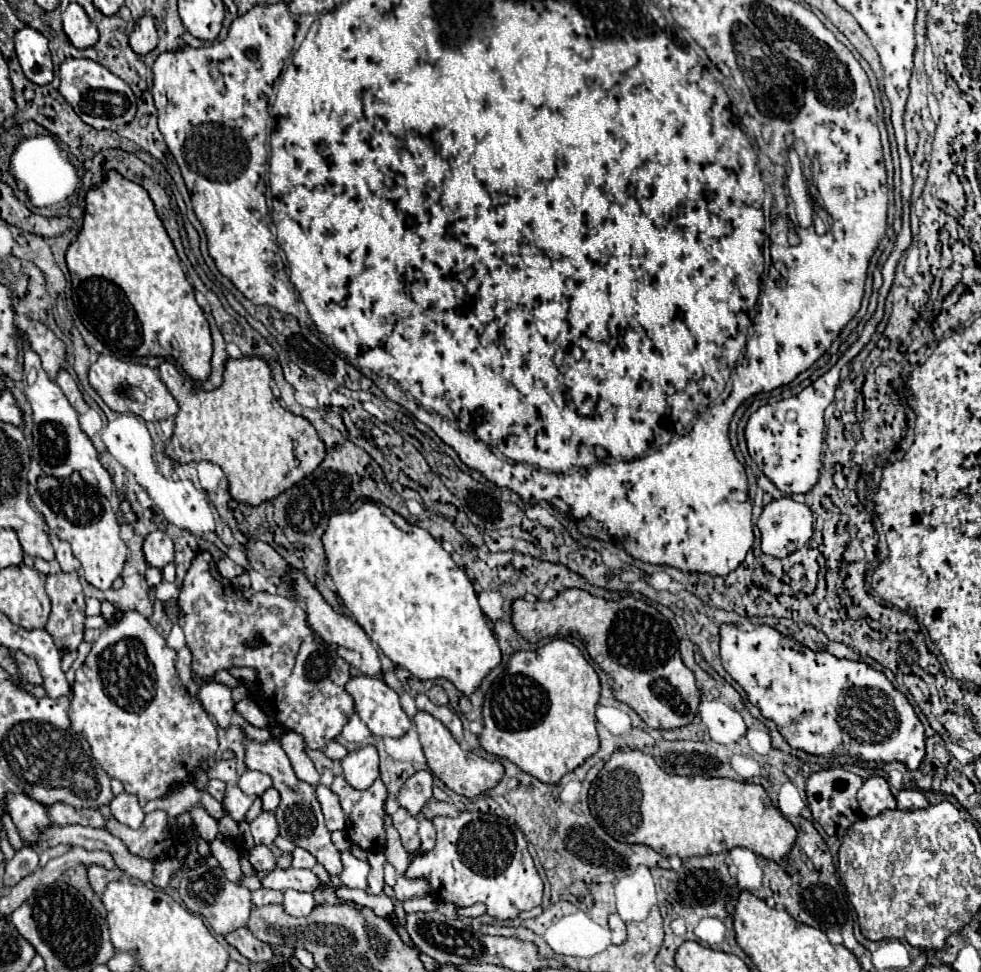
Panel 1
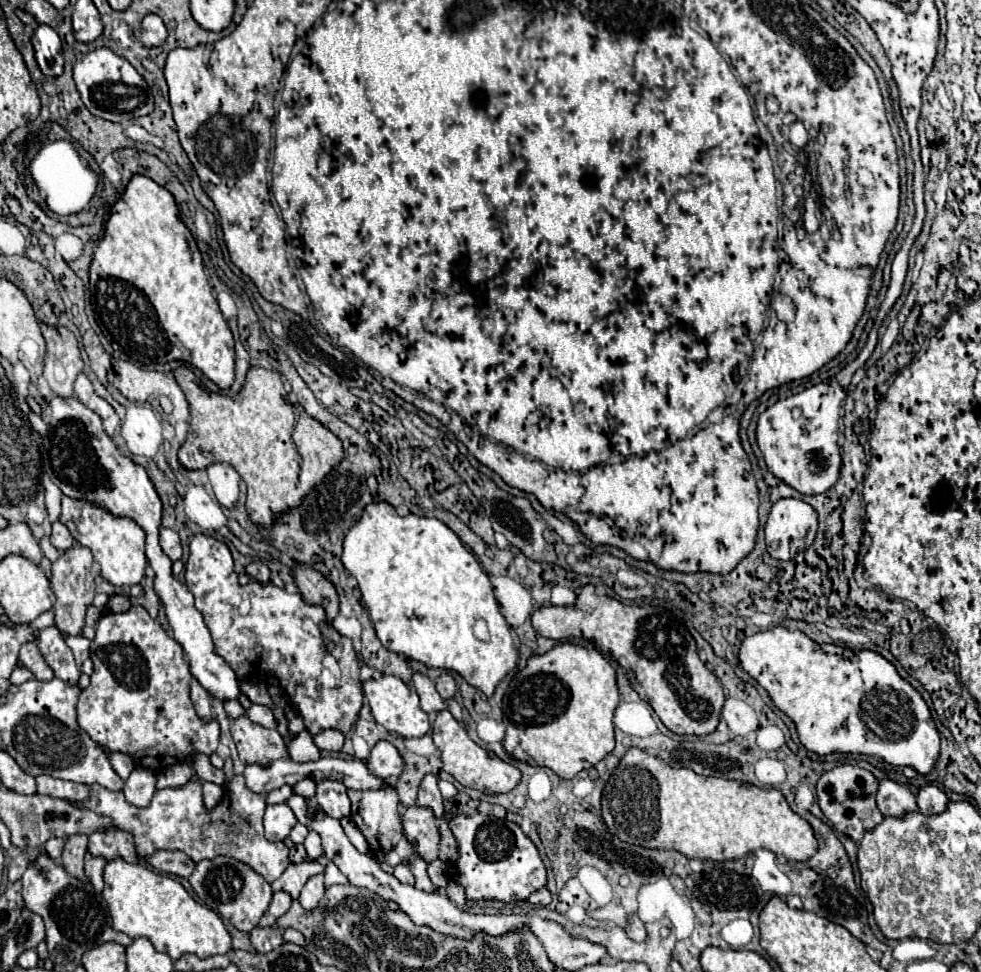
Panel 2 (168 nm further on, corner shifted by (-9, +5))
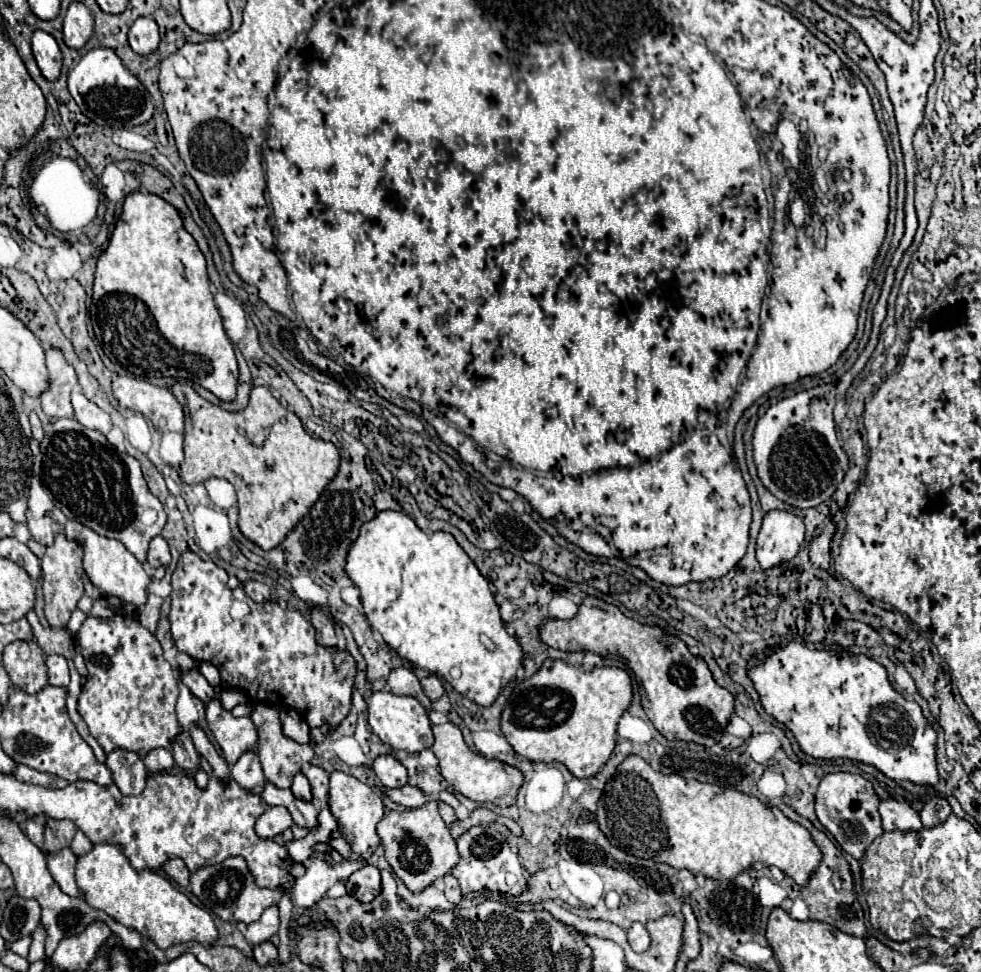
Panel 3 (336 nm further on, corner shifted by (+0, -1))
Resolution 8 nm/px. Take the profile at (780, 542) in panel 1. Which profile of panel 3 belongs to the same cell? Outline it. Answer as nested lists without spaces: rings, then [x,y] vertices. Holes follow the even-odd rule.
[[[770,510],[756,540],[756,558],[762,568],[790,562],[804,542],[804,522],[786,510]]]

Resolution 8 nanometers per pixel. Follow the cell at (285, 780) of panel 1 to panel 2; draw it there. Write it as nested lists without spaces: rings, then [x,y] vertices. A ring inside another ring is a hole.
[[[247,714],[231,722],[231,736],[237,746],[239,758],[245,764],[267,766],[281,756],[289,756],[283,736],[275,728],[265,728],[247,718]]]

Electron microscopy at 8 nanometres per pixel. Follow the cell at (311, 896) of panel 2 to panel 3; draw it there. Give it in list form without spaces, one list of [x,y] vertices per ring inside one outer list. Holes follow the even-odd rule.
[[[314,858],[306,874],[298,878],[292,886],[294,904],[298,908],[310,908],[326,894],[326,890],[338,880],[338,876],[340,876],[340,866],[332,866],[326,860]]]

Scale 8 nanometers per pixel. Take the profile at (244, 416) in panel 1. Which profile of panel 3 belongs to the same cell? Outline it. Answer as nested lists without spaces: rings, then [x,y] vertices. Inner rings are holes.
[[[178,382],[170,390],[182,404],[186,416],[184,462],[180,466],[182,482],[198,484],[208,480],[210,476],[226,478],[238,494],[240,532],[260,548],[272,550],[320,498],[322,490],[336,474],[340,464],[336,446],[332,454],[330,442],[306,434],[300,418],[292,410],[286,408],[284,416],[284,406],[272,396],[270,388],[266,386],[254,386],[248,406],[240,412],[228,412],[206,400],[202,400],[200,404],[200,396],[189,384],[188,394],[184,394],[182,384]],[[282,420],[284,432],[280,432],[276,440],[268,440],[268,464],[272,464],[268,466],[262,456],[262,442],[264,436]]]

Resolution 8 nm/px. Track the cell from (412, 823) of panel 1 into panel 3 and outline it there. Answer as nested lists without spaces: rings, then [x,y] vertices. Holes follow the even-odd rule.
[[[428,802],[428,804],[414,808],[414,810],[386,814],[384,820],[380,820],[380,824],[378,824],[378,836],[382,840],[382,846],[386,850],[386,860],[392,866],[394,874],[412,892],[420,892],[434,878],[440,878],[446,872],[450,872],[458,862],[456,840],[450,836],[448,826],[442,822],[438,808],[436,808],[436,802]],[[408,844],[418,846],[420,850],[412,850],[410,854],[406,854]]]

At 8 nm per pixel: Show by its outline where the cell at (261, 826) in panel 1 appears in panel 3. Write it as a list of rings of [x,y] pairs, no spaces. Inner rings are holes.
[[[274,806],[274,808],[268,808],[258,820],[256,820],[256,834],[258,838],[262,840],[270,840],[278,834],[282,834],[286,828],[292,826],[292,816],[286,808],[280,808],[280,806]]]

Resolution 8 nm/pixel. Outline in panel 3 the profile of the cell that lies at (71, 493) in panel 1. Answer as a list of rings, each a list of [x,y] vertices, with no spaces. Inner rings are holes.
[[[76,520],[66,522],[64,534],[66,534],[68,540],[74,540],[84,548],[84,572],[88,574],[92,584],[100,588],[102,594],[116,596],[116,598],[120,598],[124,602],[132,602],[136,606],[144,606],[144,602],[146,602],[146,586],[148,586],[150,578],[144,572],[142,564],[136,560],[136,556],[130,554],[120,540],[104,538],[104,536],[92,532],[88,526],[84,526],[84,524],[76,522]]]

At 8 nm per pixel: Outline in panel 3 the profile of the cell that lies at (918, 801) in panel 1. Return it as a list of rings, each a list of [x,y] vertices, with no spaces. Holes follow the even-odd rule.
[[[932,796],[932,798],[924,804],[924,808],[920,810],[920,820],[922,820],[922,824],[924,824],[926,828],[932,828],[932,826],[936,826],[936,824],[942,824],[942,822],[948,818],[950,812],[952,812],[952,808],[950,808],[950,804],[946,802],[946,798]]]

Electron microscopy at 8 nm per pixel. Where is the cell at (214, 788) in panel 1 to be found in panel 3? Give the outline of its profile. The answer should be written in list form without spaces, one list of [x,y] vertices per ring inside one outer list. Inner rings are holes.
[[[182,732],[176,740],[174,740],[174,750],[172,750],[172,756],[174,756],[174,762],[184,768],[186,772],[192,772],[192,770],[198,770],[200,768],[200,756],[190,740],[190,734],[188,732]]]

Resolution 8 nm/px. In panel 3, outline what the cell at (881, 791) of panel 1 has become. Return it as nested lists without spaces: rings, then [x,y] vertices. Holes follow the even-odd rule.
[[[880,800],[880,816],[882,816],[882,826],[884,830],[920,830],[922,822],[918,812],[906,804],[906,802],[898,802],[898,800]]]

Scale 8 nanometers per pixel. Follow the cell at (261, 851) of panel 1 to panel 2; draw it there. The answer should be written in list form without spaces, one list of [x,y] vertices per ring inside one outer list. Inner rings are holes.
[[[233,776],[225,782],[223,798],[211,810],[203,804],[201,782],[197,780],[189,780],[185,786],[179,788],[157,790],[147,808],[137,808],[125,802],[121,790],[111,792],[97,784],[91,786],[91,796],[85,802],[71,804],[111,818],[113,830],[125,830],[133,834],[139,858],[149,858],[157,850],[183,850],[193,862],[201,862],[203,858],[213,860],[215,856],[231,856],[249,864],[267,882],[277,880],[291,864],[289,848],[285,846],[285,842],[269,842],[263,836],[263,812],[267,806],[265,794],[247,790],[241,776]]]

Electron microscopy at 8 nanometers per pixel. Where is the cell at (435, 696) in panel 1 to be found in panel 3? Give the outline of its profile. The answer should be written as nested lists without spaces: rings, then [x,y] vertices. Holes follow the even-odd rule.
[[[428,676],[428,678],[422,678],[420,680],[420,684],[422,684],[422,690],[424,690],[424,694],[434,702],[434,700],[438,700],[440,696],[444,696],[444,686],[442,686],[442,682],[438,680],[438,676]]]

